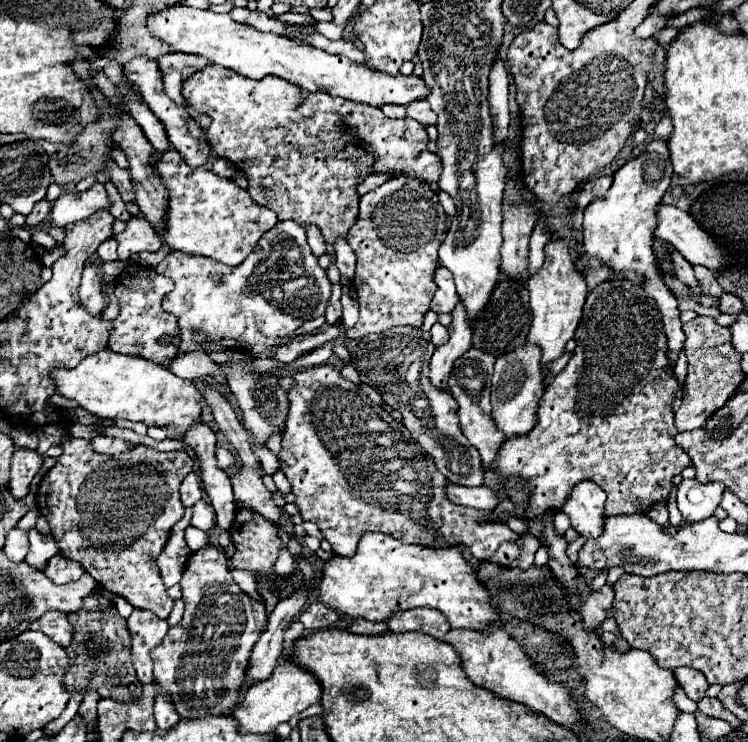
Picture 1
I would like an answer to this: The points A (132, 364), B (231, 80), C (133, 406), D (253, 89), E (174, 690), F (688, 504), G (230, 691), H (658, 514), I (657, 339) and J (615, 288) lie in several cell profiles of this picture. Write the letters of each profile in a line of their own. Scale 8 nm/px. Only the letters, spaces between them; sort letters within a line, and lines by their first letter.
A C
B D
E G
F
H
I J

